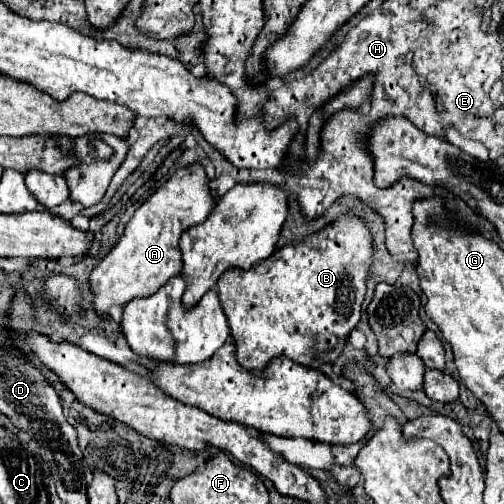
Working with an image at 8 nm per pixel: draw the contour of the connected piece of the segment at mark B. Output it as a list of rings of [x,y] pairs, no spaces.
[[[348,214],[344,216],[342,220],[334,222],[332,228],[326,226],[324,230],[312,234],[312,236],[306,236],[304,240],[300,242],[292,242],[280,250],[276,250],[272,256],[268,256],[266,260],[258,262],[254,268],[250,270],[238,270],[238,268],[232,268],[228,272],[222,274],[222,278],[218,280],[218,298],[220,298],[220,304],[222,304],[222,310],[228,318],[228,326],[230,326],[230,334],[232,334],[232,340],[234,340],[234,346],[236,346],[236,360],[238,364],[242,364],[242,368],[246,370],[264,370],[266,364],[274,358],[274,356],[286,356],[290,360],[294,360],[296,364],[302,364],[302,366],[312,366],[312,368],[320,368],[322,364],[332,364],[336,362],[336,358],[342,354],[344,350],[344,344],[346,344],[346,338],[348,334],[356,328],[356,324],[360,322],[360,306],[362,306],[362,300],[364,300],[364,294],[366,294],[366,278],[368,278],[368,268],[372,266],[372,254],[374,254],[374,248],[372,248],[372,238],[370,238],[370,232],[366,228],[366,222],[354,214]]]

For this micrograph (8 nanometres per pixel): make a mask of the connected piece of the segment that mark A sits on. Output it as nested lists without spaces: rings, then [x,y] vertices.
[[[192,164],[178,170],[160,190],[156,190],[132,216],[124,236],[112,252],[90,272],[88,282],[94,294],[92,308],[98,316],[110,318],[110,308],[124,308],[134,298],[156,294],[162,284],[182,272],[182,252],[178,246],[180,234],[196,224],[202,224],[212,212],[216,200],[210,196],[210,178],[202,164]]]

